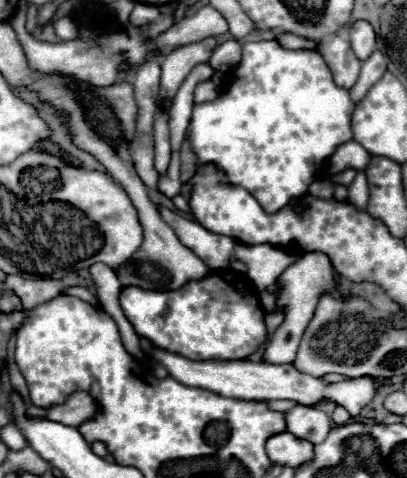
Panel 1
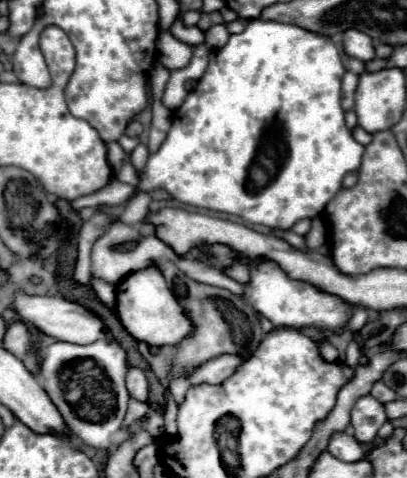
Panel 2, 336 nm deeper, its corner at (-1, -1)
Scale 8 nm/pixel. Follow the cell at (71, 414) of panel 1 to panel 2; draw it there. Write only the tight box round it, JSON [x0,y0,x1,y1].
[125,369,149,403]

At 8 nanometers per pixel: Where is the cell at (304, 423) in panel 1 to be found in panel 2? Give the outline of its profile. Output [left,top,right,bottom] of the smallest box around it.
[327,431,365,461]

